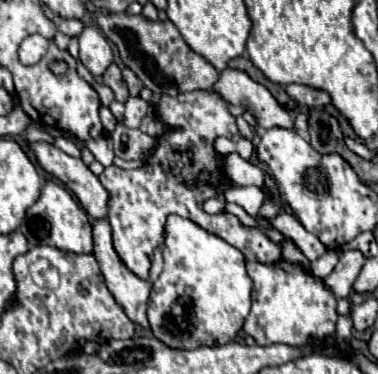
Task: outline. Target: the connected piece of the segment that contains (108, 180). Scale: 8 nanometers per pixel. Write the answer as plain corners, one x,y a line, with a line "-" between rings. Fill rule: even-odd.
210,90
186,92
180,96
162,96
158,106
158,116
168,124
164,136
148,158
146,166
138,170
120,170
108,166
98,178
102,186
110,192
108,200
108,222
112,226
112,240
118,256
130,272
138,278
148,280
152,250
164,240
164,222
168,214
178,214
190,218
204,230
220,236
234,248
238,248
246,260
256,260
262,264
274,264
280,258
280,246
270,242
260,230
246,228
232,214
206,214
200,208
200,198
222,196
224,186
218,176
222,174
222,158
214,152
212,142
216,136
236,136
236,120
228,112
226,102
220,94
-
196,180
196,188
188,188
184,182

